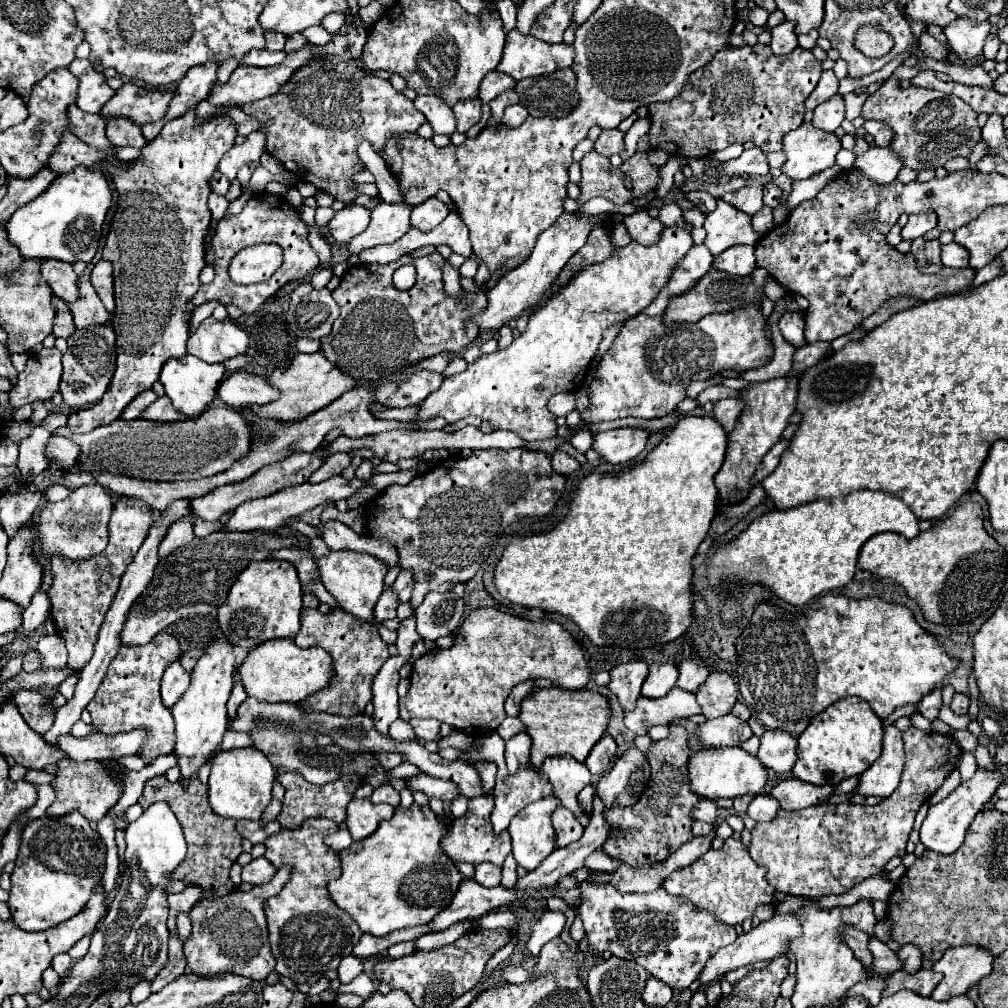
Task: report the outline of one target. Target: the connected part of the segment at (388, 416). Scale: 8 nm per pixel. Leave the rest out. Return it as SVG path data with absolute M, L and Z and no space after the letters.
M374 404L370 408L372 414L376 414L382 420L402 420L402 422L412 422L418 420L418 410L420 406L410 406L410 408L382 408L380 404Z

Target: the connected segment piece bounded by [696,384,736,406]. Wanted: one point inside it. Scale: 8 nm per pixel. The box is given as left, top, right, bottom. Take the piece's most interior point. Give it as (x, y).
(713, 393)

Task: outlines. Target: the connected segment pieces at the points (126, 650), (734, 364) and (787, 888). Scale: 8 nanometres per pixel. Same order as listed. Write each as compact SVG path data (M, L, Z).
M160 632L152 638L152 642L144 646L122 646L108 672L94 696L88 704L88 712L92 714L92 724L108 736L130 732L136 728L144 728L148 732L148 744L144 744L138 754L144 758L144 764L156 760L162 754L172 754L176 738L174 738L174 722L170 710L160 700L160 678L164 670L180 658L180 644L178 640L168 634Z
M744 306L744 310L730 310L724 314L708 314L704 320L696 324L674 324L666 326L660 316L644 316L638 314L622 326L610 350L602 356L602 362L592 370L586 380L590 388L588 408L582 412L582 420L598 422L598 420L618 420L626 416L636 418L662 418L670 414L678 402L684 400L684 390L694 380L708 380L722 370L746 372L758 366L764 366L772 360L774 344L766 338L766 320L760 306Z
M910 728L904 732L906 766L900 786L876 806L860 804L822 804L806 810L778 810L772 822L756 824L750 856L768 868L766 880L776 892L818 900L830 894L844 894L872 874L884 872L892 856L906 854L908 834L914 826L918 808L942 786L944 778L956 768L960 746L954 738Z

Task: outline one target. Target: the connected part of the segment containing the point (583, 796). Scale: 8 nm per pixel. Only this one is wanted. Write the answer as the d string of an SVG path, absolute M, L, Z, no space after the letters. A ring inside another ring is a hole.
M590 784L585 786L577 796L578 803L583 812L591 813L593 810L592 802L595 795L595 789Z

